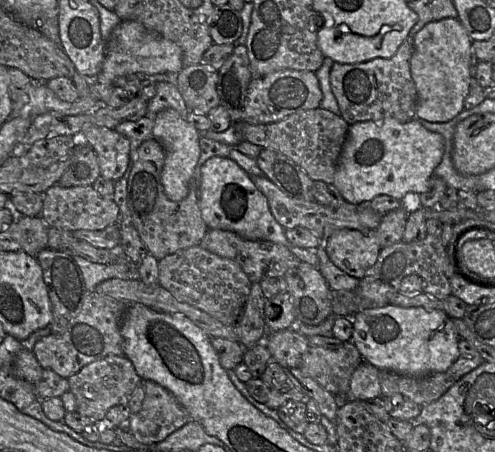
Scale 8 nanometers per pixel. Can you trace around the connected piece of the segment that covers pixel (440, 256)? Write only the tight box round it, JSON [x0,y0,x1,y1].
[354,234,454,313]

